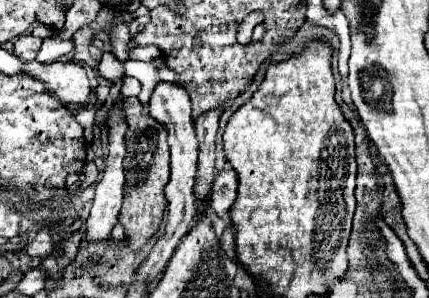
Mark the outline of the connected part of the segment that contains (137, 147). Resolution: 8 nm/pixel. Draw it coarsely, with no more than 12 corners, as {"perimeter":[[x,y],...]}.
{"perimeter":[[124,99],[132,249],[156,233],[170,179],[168,129]]}

